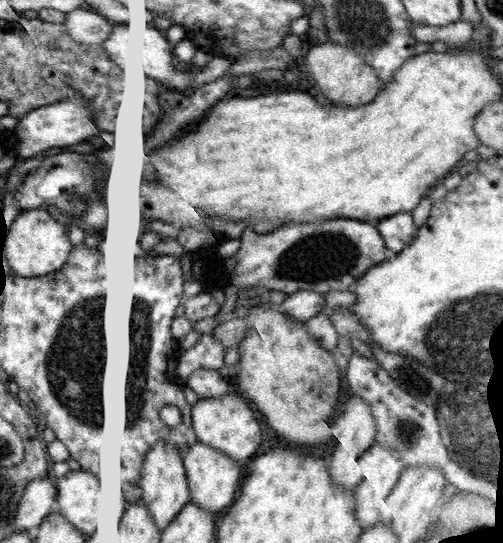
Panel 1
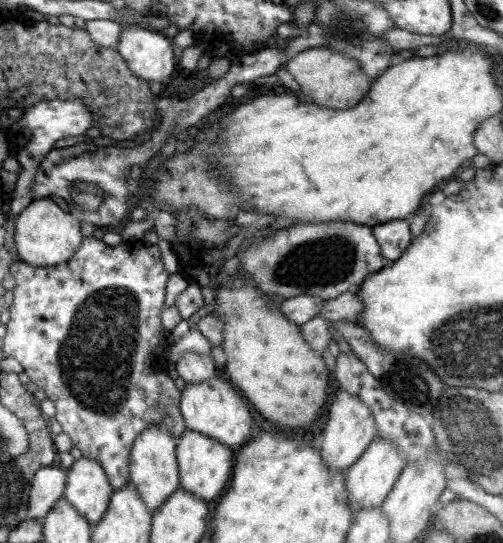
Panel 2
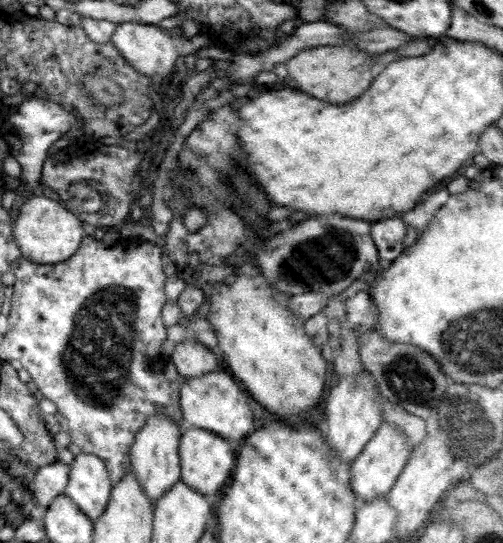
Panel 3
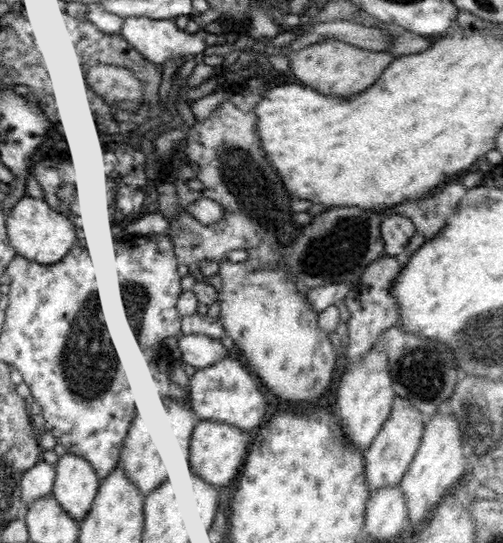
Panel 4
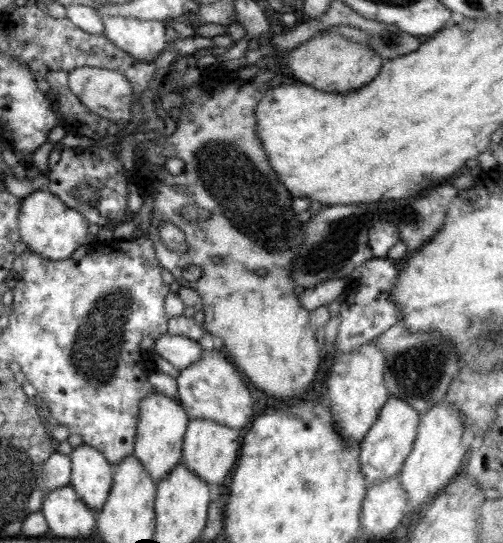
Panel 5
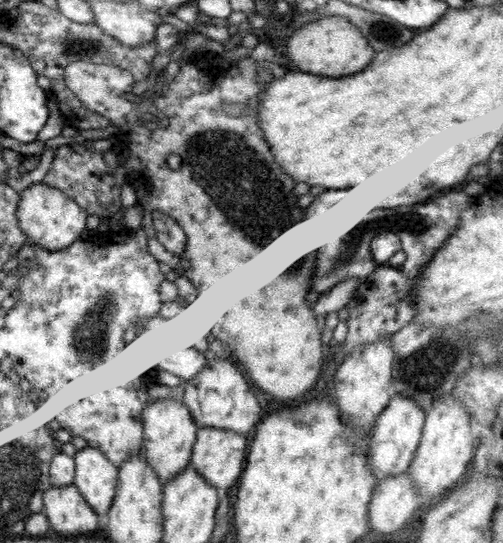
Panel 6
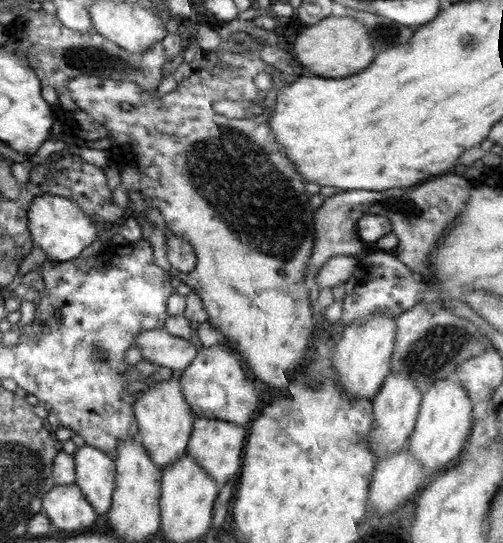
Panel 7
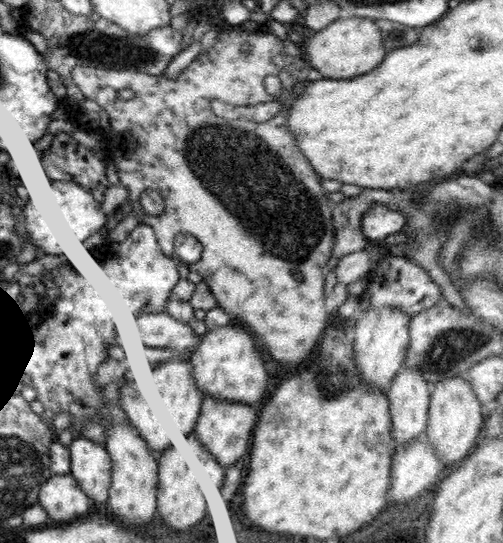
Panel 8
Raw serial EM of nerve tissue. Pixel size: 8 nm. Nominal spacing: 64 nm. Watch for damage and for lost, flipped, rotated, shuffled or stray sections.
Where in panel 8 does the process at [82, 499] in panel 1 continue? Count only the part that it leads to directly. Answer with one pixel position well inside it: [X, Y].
[91, 466]

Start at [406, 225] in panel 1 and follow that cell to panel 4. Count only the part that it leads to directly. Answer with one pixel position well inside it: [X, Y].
[397, 230]

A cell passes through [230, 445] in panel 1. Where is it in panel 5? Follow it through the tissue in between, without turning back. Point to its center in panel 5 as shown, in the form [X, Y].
[213, 390]

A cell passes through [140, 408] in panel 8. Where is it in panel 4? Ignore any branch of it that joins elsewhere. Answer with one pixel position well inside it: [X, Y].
[147, 456]

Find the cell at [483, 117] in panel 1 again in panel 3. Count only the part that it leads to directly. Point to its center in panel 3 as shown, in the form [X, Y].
[495, 145]

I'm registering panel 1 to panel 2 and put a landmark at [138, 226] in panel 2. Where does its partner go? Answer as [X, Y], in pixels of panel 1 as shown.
[157, 234]

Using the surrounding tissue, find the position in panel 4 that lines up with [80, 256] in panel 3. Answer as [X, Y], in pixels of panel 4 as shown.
[72, 259]

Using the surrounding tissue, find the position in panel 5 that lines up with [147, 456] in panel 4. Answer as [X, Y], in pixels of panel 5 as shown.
[157, 453]

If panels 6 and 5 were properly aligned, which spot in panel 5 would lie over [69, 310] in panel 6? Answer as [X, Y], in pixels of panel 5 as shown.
[74, 319]

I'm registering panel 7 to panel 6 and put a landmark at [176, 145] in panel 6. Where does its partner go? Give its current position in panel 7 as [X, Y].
[180, 156]

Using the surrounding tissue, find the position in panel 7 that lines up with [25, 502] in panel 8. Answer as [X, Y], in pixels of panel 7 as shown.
[29, 508]

